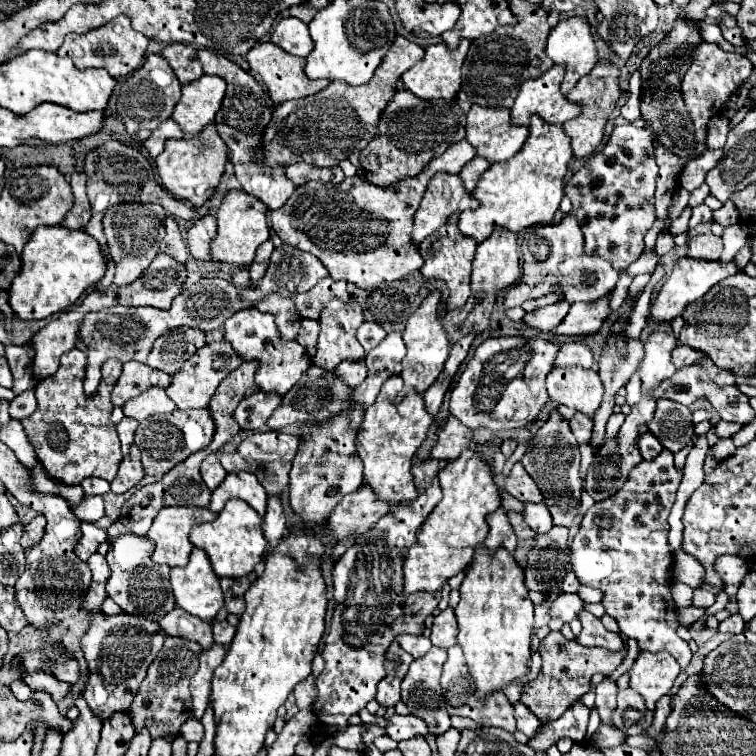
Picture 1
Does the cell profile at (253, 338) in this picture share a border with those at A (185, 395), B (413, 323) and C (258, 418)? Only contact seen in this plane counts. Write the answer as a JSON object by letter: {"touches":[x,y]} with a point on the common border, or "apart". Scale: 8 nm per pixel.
{"A":{"touches":[233,349]},"B":"apart","C":{"touches":[270,392]}}

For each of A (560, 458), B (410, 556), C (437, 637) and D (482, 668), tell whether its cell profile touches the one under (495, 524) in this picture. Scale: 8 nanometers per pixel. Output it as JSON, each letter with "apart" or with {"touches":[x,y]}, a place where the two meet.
{"A":"apart","B":{"touches":[487,524]},"C":"apart","D":{"touches":[496,550]}}

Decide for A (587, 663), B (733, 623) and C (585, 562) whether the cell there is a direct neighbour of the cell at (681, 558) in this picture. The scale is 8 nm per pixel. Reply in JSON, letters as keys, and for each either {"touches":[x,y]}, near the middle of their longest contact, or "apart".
{"A":"apart","B":"apart","C":{"touches":[673,567]}}

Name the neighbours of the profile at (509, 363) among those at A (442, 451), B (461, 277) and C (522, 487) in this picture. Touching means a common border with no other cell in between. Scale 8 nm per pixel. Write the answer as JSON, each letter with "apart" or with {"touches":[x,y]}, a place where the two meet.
{"A":{"touches":[460,421]},"B":"apart","C":"apart"}

